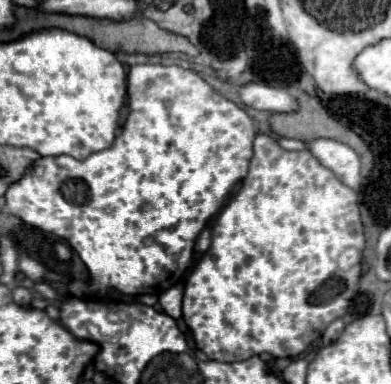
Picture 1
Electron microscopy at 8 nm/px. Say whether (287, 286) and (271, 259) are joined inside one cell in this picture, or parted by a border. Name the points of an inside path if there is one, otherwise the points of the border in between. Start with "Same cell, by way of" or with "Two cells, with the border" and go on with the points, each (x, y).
Same cell, by way of (277, 287), (281, 269)

